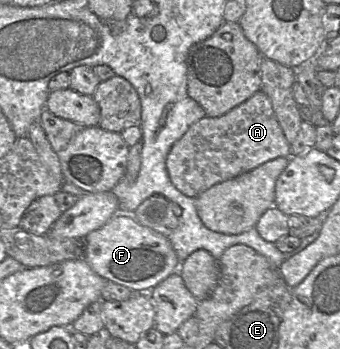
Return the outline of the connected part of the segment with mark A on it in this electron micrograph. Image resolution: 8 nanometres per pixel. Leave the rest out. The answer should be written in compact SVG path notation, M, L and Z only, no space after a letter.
M261 90L220 117L207 117L192 124L171 147L166 168L172 184L184 195L196 198L212 186L247 173L277 157L290 157L291 144L275 116L269 97Z

